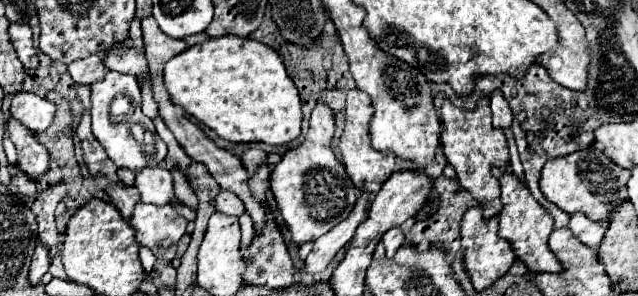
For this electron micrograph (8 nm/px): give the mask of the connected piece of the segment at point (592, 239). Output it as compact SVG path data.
M573 214L571 222L569 222L569 230L573 230L573 234L587 244L589 248L599 248L605 236L605 230L609 226L609 220L605 222L591 222L589 218L583 218L583 214Z

